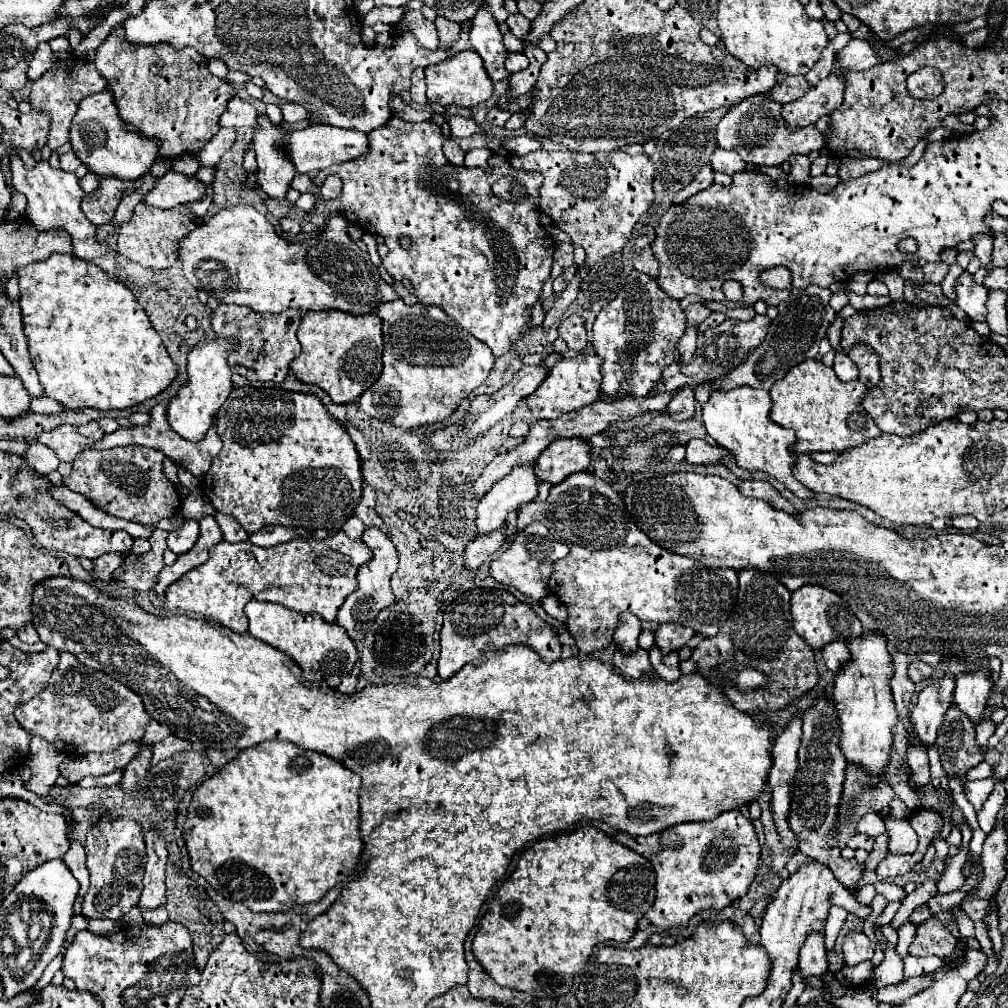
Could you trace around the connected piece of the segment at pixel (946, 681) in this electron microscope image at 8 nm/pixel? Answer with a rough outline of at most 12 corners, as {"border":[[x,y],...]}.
{"border":[[954,677],[928,683],[910,721],[932,747],[952,705]]}

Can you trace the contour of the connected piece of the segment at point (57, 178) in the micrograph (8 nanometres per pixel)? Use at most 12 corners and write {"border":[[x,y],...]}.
{"border":[[10,157],[12,185],[28,197],[38,231],[62,229],[76,257],[138,289],[118,273],[116,251],[98,241],[74,173]]}

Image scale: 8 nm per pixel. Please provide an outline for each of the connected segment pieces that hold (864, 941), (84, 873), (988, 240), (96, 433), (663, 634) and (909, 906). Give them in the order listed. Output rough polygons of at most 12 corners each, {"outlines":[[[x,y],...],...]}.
{"outlines":[[[863,932],[844,937],[846,965],[871,960],[874,943]],[[72,839],[62,857],[80,883],[74,915],[82,915],[82,901],[88,891],[88,869],[82,843]],[[976,235],[972,239],[976,249],[974,257],[982,267],[992,261],[992,237]],[[90,421],[80,425],[84,437],[100,441],[104,431],[100,429],[98,421]],[[660,625],[654,645],[664,653],[682,649],[694,635],[690,627]],[[926,879],[902,901],[894,921],[898,929],[918,905],[938,893],[938,879]]]}

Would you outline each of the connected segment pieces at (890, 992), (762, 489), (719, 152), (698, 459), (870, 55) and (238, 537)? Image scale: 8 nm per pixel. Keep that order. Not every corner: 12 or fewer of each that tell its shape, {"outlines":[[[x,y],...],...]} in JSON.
{"outlines":[[[928,975],[912,977],[878,991],[878,1001],[900,1003],[922,987]],[[740,481],[738,489],[788,515],[796,515],[768,481]],[[714,149],[714,171],[734,175],[746,169],[736,151]],[[702,439],[686,443],[690,465],[718,463],[728,455]],[[852,39],[842,51],[838,67],[864,71],[882,63],[872,45]],[[214,513],[224,541],[246,541],[248,533],[236,519]]]}

